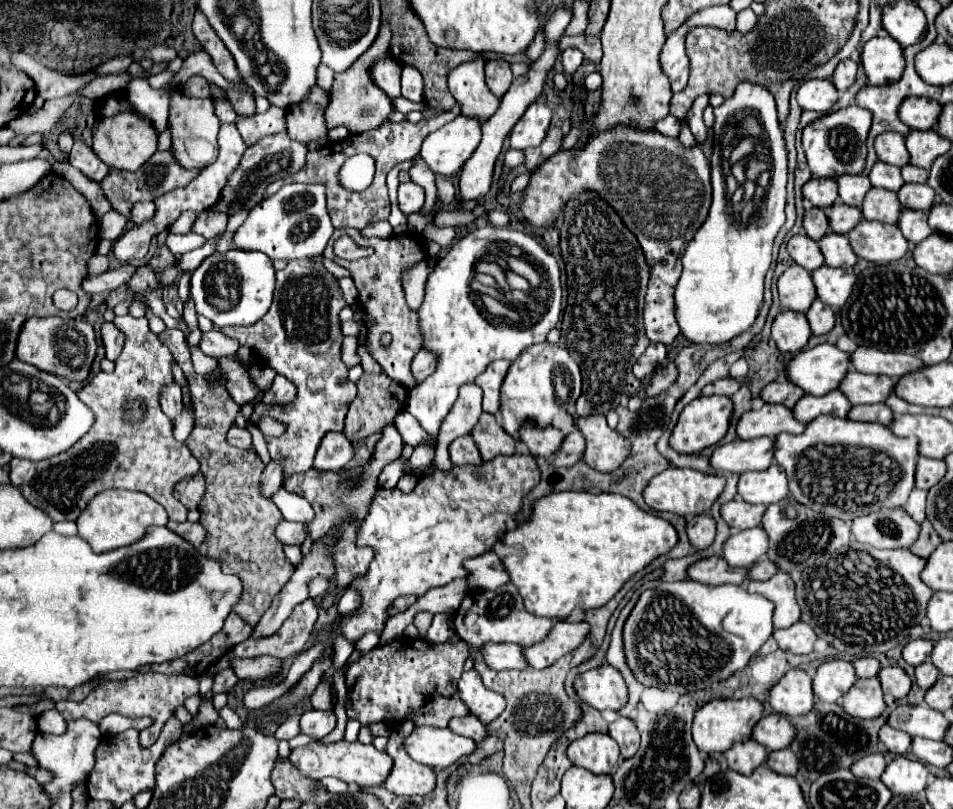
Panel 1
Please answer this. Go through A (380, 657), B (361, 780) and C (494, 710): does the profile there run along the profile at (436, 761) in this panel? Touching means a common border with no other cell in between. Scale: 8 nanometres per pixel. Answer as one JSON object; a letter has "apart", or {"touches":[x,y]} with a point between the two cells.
{"A":{"touches":[431,725]},"B":"apart","C":"apart"}

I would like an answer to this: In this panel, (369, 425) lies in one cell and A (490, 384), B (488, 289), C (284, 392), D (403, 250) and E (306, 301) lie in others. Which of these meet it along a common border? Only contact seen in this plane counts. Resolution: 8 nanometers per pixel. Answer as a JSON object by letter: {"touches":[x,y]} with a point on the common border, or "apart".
{"A":"apart","B":{"touches":[406,399]},"C":"apart","D":{"touches":[396,382]},"E":{"touches":[349,406]}}

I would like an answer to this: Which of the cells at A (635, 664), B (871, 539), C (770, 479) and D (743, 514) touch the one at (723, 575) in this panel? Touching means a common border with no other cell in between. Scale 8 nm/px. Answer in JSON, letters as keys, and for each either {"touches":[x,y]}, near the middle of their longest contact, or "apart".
{"A":{"touches":[711,584]},"B":"apart","C":"apart","D":"apart"}

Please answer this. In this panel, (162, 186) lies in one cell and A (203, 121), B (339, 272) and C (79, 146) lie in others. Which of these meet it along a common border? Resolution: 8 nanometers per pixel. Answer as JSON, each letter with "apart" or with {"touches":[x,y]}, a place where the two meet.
{"A":{"touches":[181,163]},"B":"apart","C":{"touches":[105,174]}}

